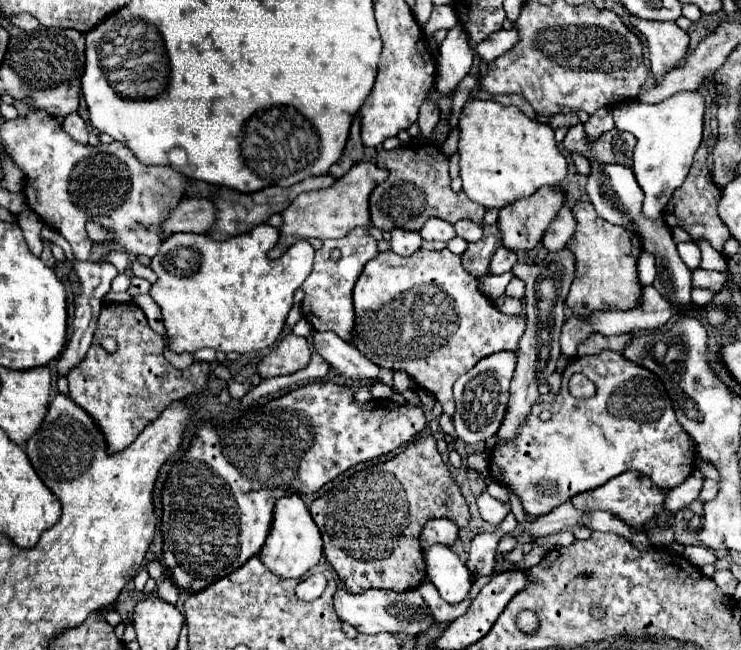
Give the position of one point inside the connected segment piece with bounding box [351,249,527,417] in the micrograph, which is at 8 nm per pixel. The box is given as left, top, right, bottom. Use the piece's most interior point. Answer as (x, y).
(424, 315)

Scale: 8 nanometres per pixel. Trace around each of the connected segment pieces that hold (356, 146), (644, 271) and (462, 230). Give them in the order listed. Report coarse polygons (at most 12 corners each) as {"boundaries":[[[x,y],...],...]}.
{"boundaries":[[[359,119],[351,135],[341,159],[329,169],[339,179],[363,159]],[[641,253],[637,273],[643,285],[655,281],[655,259]],[[473,221],[455,223],[457,235],[477,241],[483,235],[481,225]]]}

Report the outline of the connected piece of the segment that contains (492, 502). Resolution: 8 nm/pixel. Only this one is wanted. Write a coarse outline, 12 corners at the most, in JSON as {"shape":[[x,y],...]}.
{"shape":[[487,491],[477,497],[481,517],[491,525],[507,517],[509,507]]}

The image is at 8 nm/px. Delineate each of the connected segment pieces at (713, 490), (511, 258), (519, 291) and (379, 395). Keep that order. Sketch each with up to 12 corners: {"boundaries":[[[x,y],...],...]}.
{"boundaries":[[[705,479],[699,501],[715,499],[719,485],[711,479]],[[499,247],[491,259],[491,271],[507,273],[517,255],[507,247]],[[513,277],[505,295],[521,297],[525,295],[525,283]],[[373,383],[369,389],[375,399],[389,399],[393,389],[389,385]]]}

